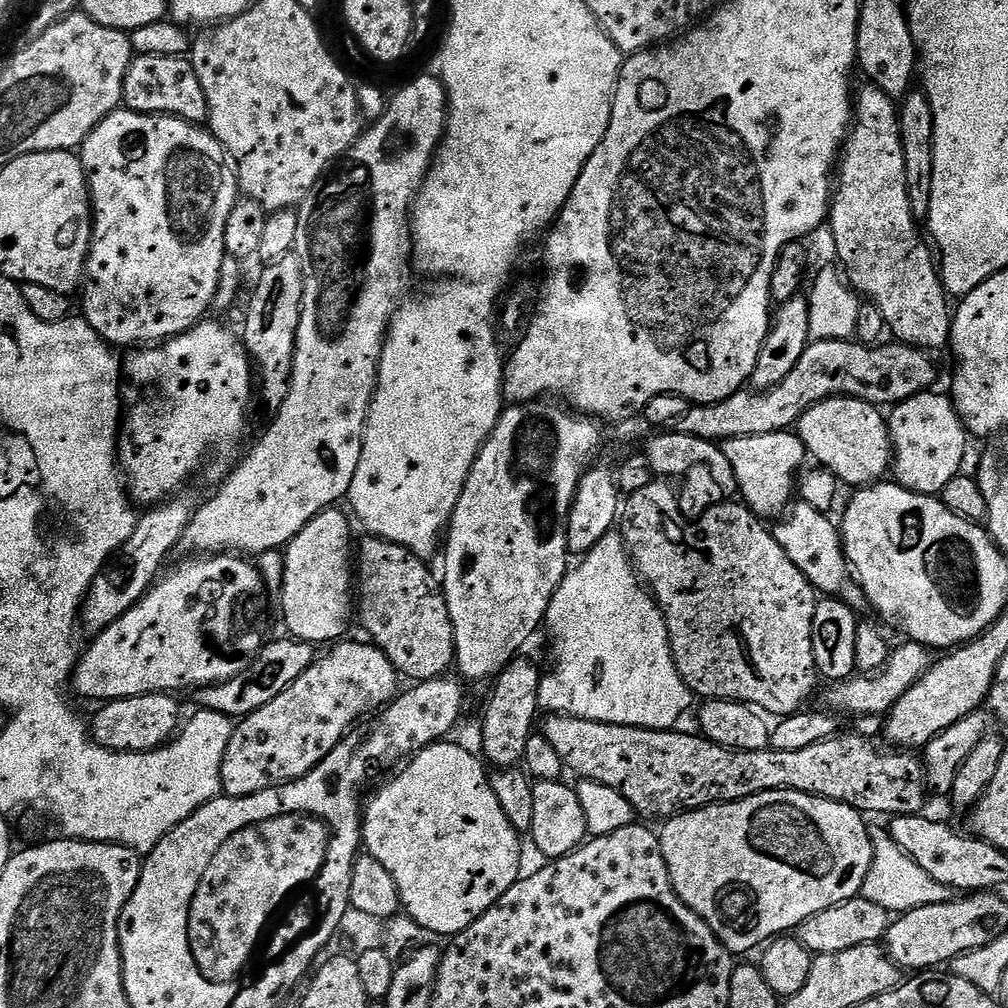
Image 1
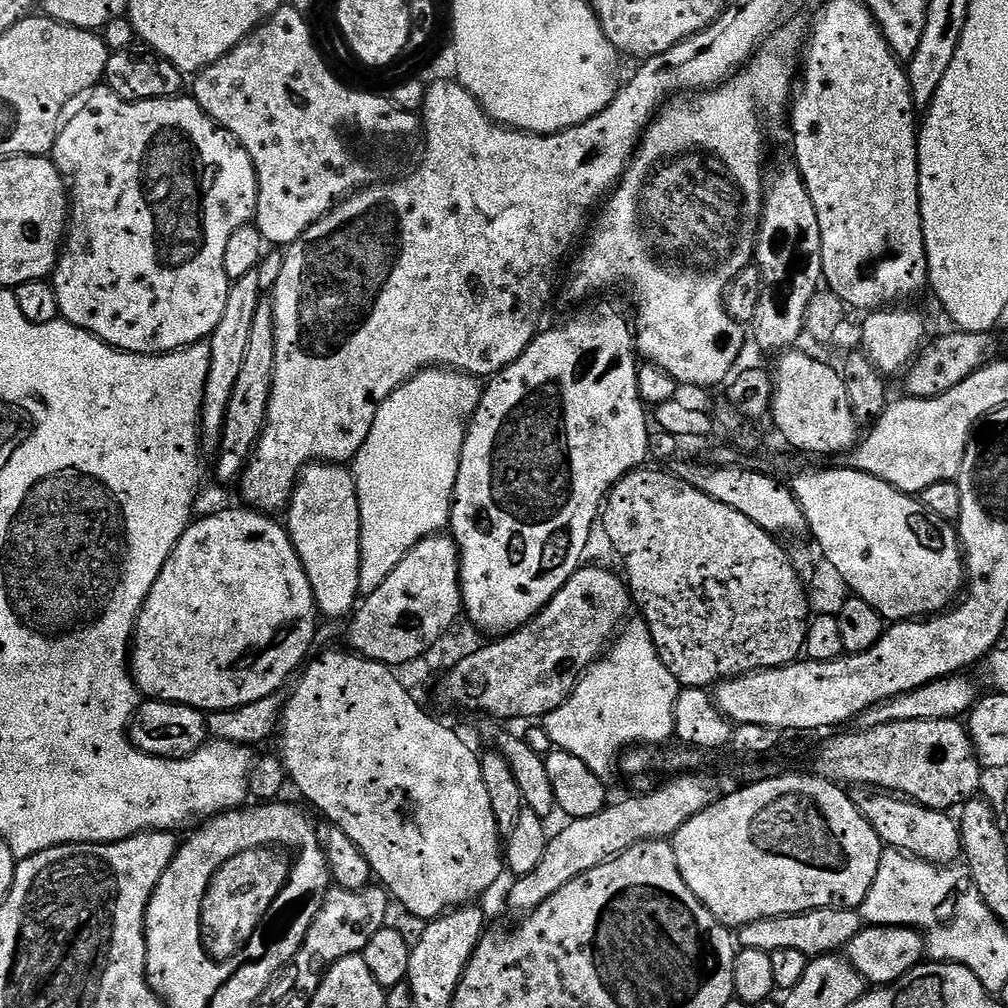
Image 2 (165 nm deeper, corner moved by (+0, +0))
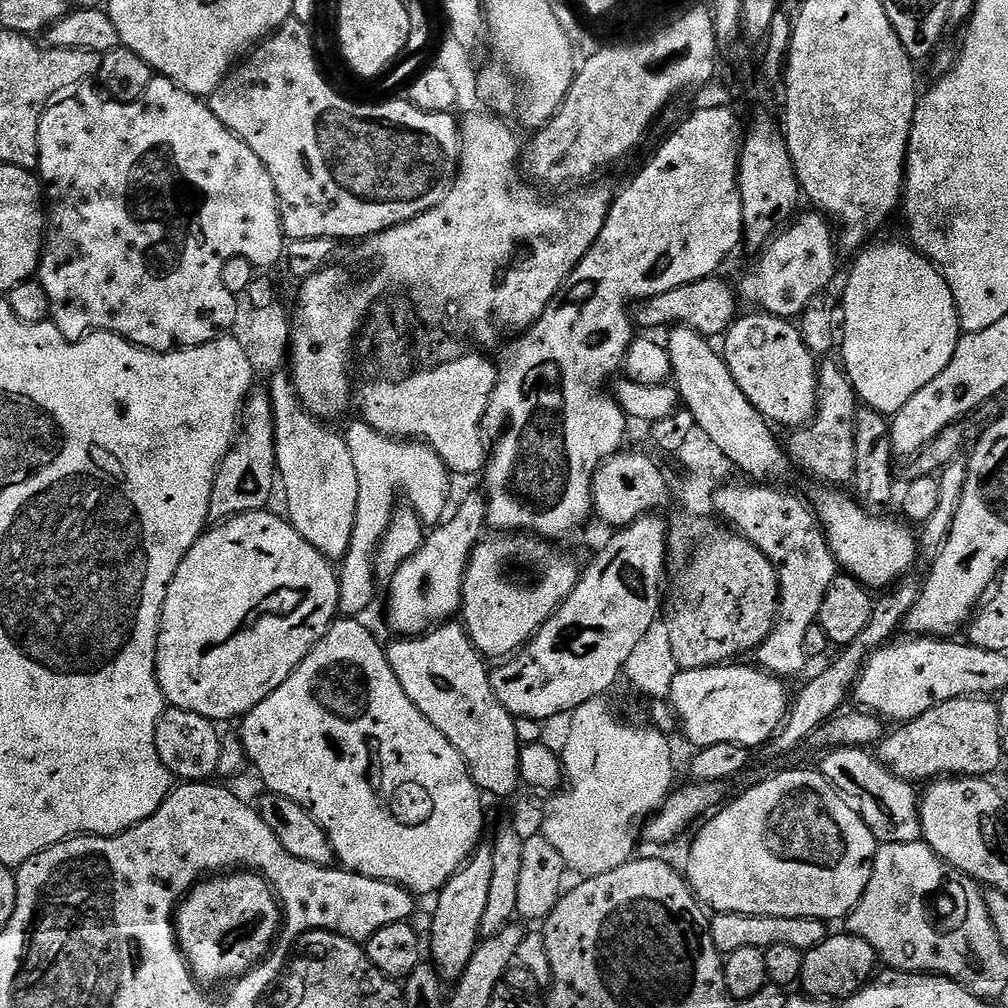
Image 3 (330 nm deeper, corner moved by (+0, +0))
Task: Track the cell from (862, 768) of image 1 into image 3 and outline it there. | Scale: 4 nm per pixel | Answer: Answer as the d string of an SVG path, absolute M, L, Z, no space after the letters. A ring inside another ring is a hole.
M963 696L942 702L926 714L893 727L878 745L885 768L909 782L941 778L988 778L1000 764L1006 745L1000 737L1000 710L992 698Z

